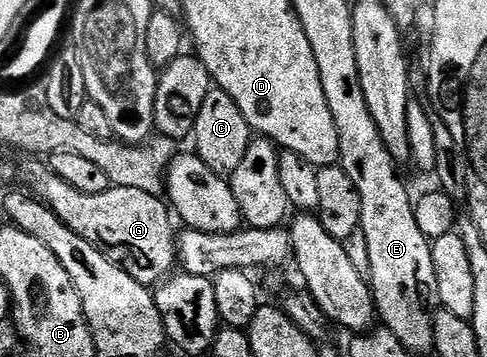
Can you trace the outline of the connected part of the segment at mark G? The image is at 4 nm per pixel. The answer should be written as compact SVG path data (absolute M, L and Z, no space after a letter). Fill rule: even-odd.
M35 162L28 170L27 184L30 195L53 209L60 222L69 226L73 234L85 238L89 246L105 254L105 258L125 270L129 278L155 286L172 275L177 264L177 236L174 231L171 233L172 217L168 205L159 196L129 186L112 186L101 194L81 194L67 182L61 182L61 178L57 178L43 162Z

